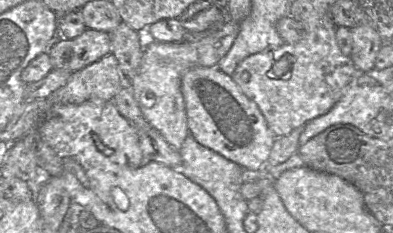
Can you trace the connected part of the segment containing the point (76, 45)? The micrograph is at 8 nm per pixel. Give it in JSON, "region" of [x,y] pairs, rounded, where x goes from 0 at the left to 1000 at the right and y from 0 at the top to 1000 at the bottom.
{"region":[[[219,120],[188,167],[145,163],[122,219],[137,300],[193,309],[282,227],[282,155]]]}

